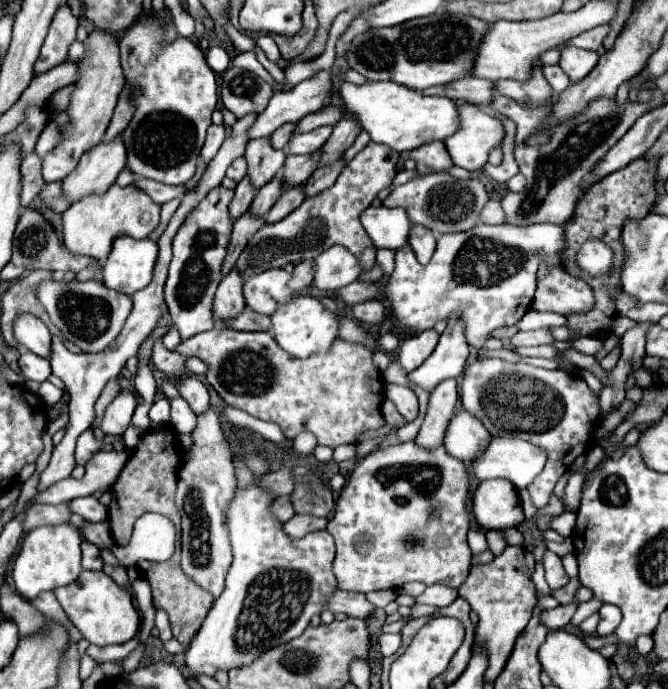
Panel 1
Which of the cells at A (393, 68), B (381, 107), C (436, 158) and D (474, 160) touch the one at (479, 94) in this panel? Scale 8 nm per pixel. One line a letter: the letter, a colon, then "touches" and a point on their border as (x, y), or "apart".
A: touches (447, 83)
B: touches (439, 95)
C: apart
D: touches (475, 104)

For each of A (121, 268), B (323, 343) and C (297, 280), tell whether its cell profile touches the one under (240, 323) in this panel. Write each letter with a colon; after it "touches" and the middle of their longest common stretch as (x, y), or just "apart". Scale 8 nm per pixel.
A: apart
B: touches (270, 322)
C: apart

